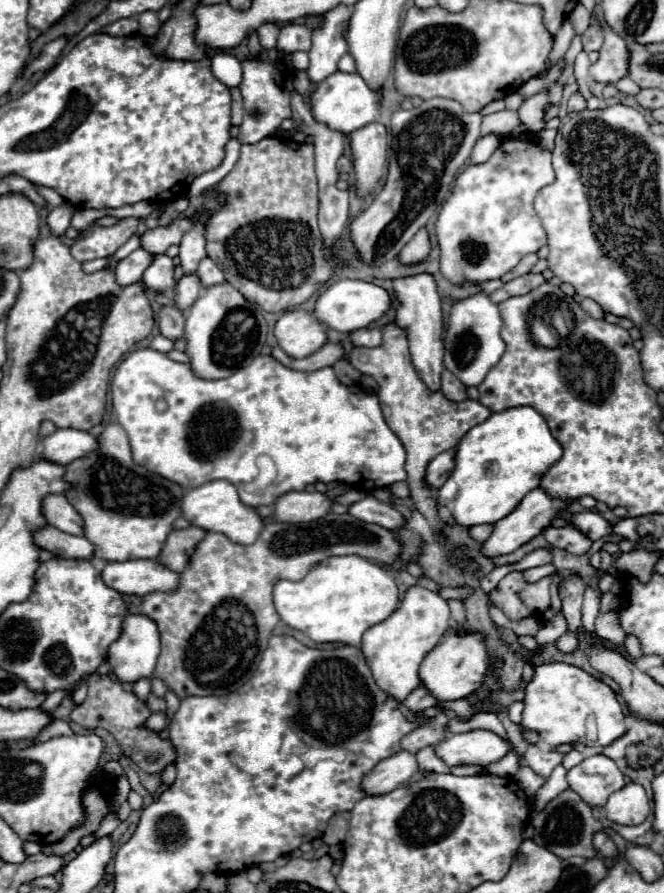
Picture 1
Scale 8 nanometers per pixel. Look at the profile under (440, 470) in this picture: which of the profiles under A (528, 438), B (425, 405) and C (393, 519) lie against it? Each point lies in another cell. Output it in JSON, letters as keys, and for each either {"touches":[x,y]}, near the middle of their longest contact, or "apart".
{"A":{"touches":[450,473]},"B":{"touches":[426,467]},"C":"apart"}

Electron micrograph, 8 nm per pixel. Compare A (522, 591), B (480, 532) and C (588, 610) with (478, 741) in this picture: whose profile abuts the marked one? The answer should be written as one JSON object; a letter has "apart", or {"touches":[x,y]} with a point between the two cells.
{"A":"apart","B":"apart","C":"apart"}

